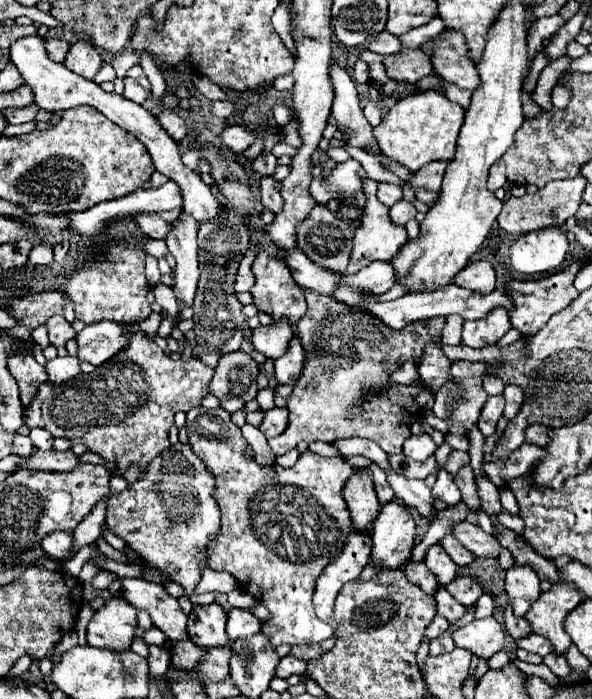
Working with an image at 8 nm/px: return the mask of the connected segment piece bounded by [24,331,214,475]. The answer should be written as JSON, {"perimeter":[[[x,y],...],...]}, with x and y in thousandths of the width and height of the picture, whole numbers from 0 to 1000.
{"perimeter":[[[233,474],[213,499],[196,505],[176,522],[162,525],[155,534],[135,534],[122,545],[108,545],[101,551],[71,551],[64,565],[54,571],[51,585],[41,591],[41,602],[47,611],[125,614],[122,634],[142,634],[152,645],[172,651],[193,680],[203,680],[220,662],[233,662],[240,671],[247,671],[247,665],[270,645],[287,639],[284,617],[294,608],[294,594],[301,588],[338,582],[345,568],[355,565],[351,548],[358,545],[358,536],[361,528],[341,519],[334,511],[321,511],[318,516],[291,514],[260,488],[253,488],[243,474]]]}

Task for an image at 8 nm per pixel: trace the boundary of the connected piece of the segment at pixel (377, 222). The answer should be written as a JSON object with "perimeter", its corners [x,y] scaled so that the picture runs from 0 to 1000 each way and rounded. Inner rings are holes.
{"perimeter":[[[618,256],[615,259],[615,276],[618,276],[622,288],[618,288],[618,296],[615,296],[611,322],[601,328],[601,336],[598,336],[598,353],[595,353],[595,365],[591,365],[591,393],[598,393],[608,385],[622,382],[635,371],[659,373],[689,348],[689,333],[686,333],[682,322],[662,319],[659,316],[659,308],[655,308],[659,299],[649,290],[639,288],[639,282],[635,282],[635,259]]]}

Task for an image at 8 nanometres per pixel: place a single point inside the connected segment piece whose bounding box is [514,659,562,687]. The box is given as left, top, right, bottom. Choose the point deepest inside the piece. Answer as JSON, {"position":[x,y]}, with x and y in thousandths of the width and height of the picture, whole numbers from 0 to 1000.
{"position":[916,960]}

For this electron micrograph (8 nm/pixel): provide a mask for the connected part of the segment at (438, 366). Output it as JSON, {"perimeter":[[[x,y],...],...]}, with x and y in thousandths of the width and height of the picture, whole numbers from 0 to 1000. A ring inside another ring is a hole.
{"perimeter":[[[726,494],[716,502],[716,516],[706,525],[706,536],[716,545],[716,551],[723,554],[723,559],[740,562],[747,557],[747,551],[753,551],[760,545],[760,522],[764,522],[764,516],[757,511],[750,511],[743,494]]]}

